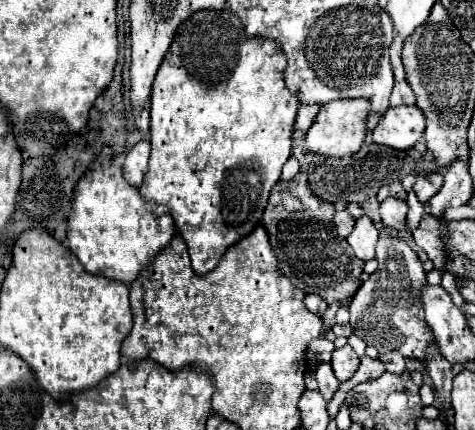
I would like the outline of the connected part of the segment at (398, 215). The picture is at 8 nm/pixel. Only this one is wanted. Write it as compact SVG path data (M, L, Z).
M387 197L387 199L381 203L379 213L381 213L381 221L383 221L383 225L385 225L387 229L403 231L403 227L405 227L405 217L407 217L407 203L405 203L405 201Z

